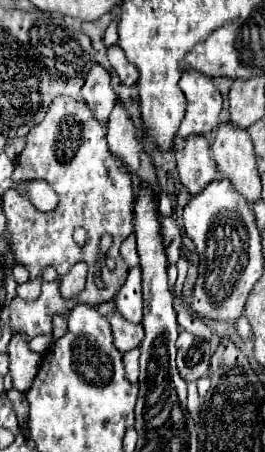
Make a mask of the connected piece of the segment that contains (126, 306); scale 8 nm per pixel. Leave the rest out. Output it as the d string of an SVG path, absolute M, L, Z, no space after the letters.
M134 266L120 290L120 294L114 298L116 312L124 314L130 322L142 322L144 316L144 304L142 304L142 272L140 266Z

